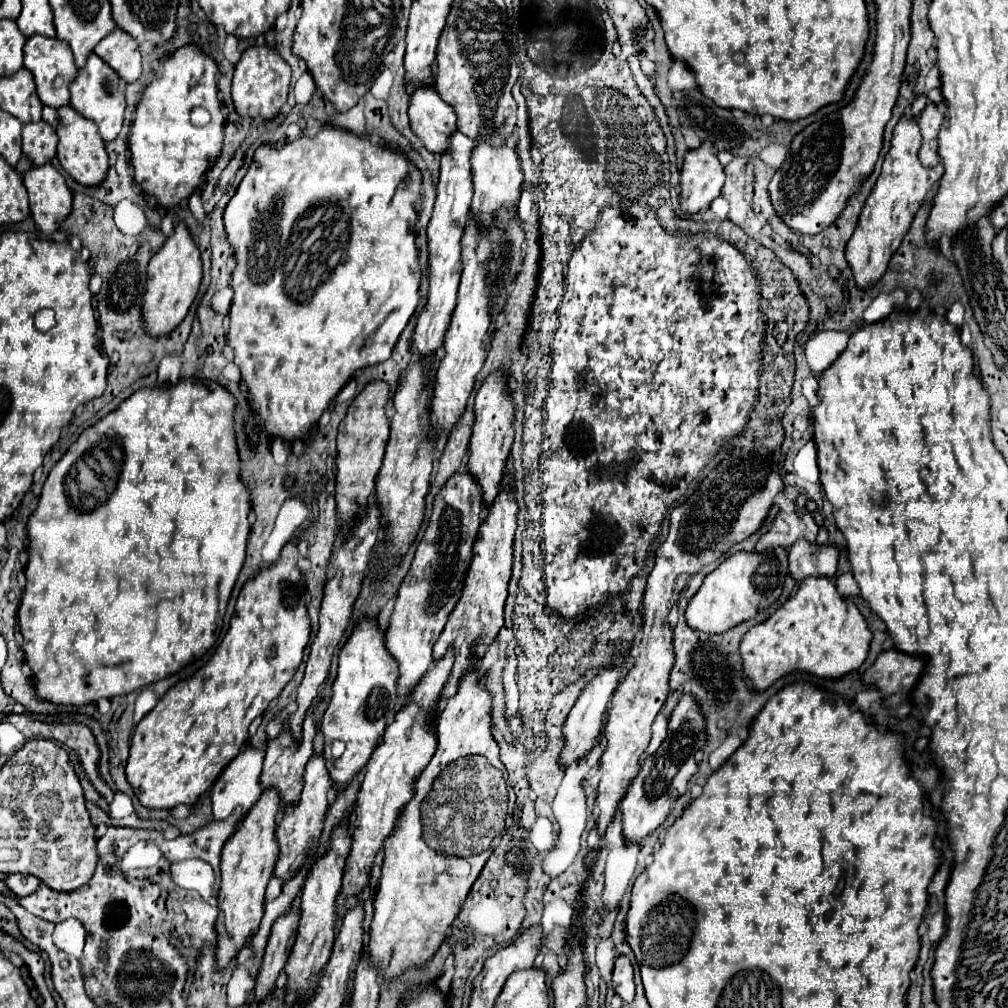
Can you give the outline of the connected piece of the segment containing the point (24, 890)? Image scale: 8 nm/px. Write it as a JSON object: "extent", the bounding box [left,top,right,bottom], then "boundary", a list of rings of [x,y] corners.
{"extent":[6,874,40,898],"boundary":[[[10,874],[6,878],[6,886],[10,888],[10,892],[14,892],[18,898],[30,896],[36,888],[38,888],[40,880],[34,876],[22,876],[22,874]]]}

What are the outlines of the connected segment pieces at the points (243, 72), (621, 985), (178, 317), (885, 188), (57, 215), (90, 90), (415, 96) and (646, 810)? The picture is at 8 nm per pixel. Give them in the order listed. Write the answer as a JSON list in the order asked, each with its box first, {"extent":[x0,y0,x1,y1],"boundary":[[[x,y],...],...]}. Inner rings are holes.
[{"extent":[232,44,290,120],"boundary":[[[268,44],[250,46],[234,68],[234,80],[232,80],[234,108],[240,116],[246,118],[260,116],[262,120],[272,120],[280,114],[280,108],[286,104],[288,84],[290,84],[290,66],[282,60],[282,56]]]},{"extent":[612,956,634,1002],"boundary":[[[618,956],[614,972],[612,972],[612,984],[616,994],[624,1000],[624,1002],[632,1002],[634,1000],[634,978],[632,978],[632,964],[626,956]]]},{"extent":[142,224,202,336],"boundary":[[[178,224],[174,234],[164,242],[160,252],[148,264],[146,294],[142,298],[142,328],[150,336],[166,336],[172,332],[188,314],[202,280],[200,250],[192,242],[184,224]]]},{"extent":[846,118,942,288],"boundary":[[[902,118],[894,128],[892,146],[884,158],[880,178],[860,212],[860,220],[852,238],[846,244],[846,260],[854,272],[858,288],[872,288],[880,280],[880,276],[888,268],[892,254],[900,248],[902,238],[906,236],[914,220],[914,214],[928,196],[928,188],[934,186],[942,176],[940,164],[936,168],[924,168],[920,164],[918,148],[920,148],[920,128],[916,120]]]},{"extent":[24,164,72,234],"boundary":[[[46,164],[24,174],[24,186],[30,196],[36,228],[42,234],[56,232],[62,220],[72,212],[72,192],[68,190],[64,176],[52,164]]]},{"extent":[70,54,126,142],"boundary":[[[90,54],[86,68],[78,70],[78,76],[70,86],[70,94],[72,94],[70,106],[98,126],[104,142],[110,142],[120,134],[122,120],[124,120],[124,106],[126,106],[124,84],[122,80],[118,80],[118,74],[102,58],[98,58],[96,54]]]},{"extent":[410,86,456,154],"boundary":[[[422,86],[410,94],[410,128],[432,154],[448,150],[448,138],[456,132],[456,112],[432,86]]]},{"extent":[620,696,706,844],"boundary":[[[682,696],[680,704],[672,712],[668,722],[668,738],[662,742],[654,756],[648,756],[640,774],[630,784],[630,792],[620,804],[622,812],[622,836],[630,844],[640,844],[650,832],[654,832],[668,818],[672,804],[686,792],[688,780],[698,770],[698,758],[706,744],[706,732],[702,732],[702,714],[694,708],[694,698]]]}]

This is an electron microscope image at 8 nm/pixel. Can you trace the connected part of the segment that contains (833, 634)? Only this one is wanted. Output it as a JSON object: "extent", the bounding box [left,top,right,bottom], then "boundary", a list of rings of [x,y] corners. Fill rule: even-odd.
{"extent":[740,578,870,692],"boundary":[[[806,578],[794,596],[788,598],[788,602],[778,608],[766,622],[750,628],[740,644],[742,654],[742,672],[752,682],[752,688],[756,692],[764,692],[770,688],[776,680],[784,678],[792,672],[808,672],[818,678],[832,678],[838,680],[854,670],[858,670],[866,656],[868,656],[868,644],[870,644],[870,630],[866,626],[866,620],[858,612],[858,608],[850,600],[842,600],[836,592],[836,586],[830,578]]]}

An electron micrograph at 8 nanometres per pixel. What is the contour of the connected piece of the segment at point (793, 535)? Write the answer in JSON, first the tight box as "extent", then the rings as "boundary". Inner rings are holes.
{"extent":[754,510,818,552],"boundary":[[[802,510],[800,514],[792,512],[780,512],[772,524],[772,528],[760,536],[754,552],[764,552],[768,548],[788,548],[792,546],[796,540],[806,538],[808,542],[814,542],[818,534],[818,526],[814,522],[814,518]]]}

